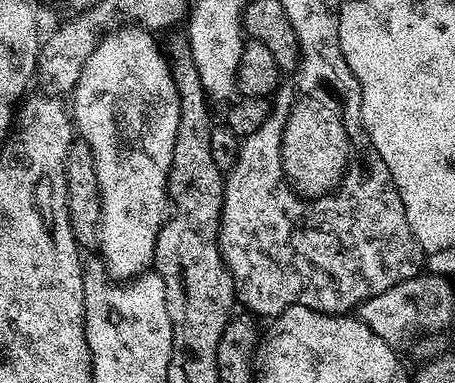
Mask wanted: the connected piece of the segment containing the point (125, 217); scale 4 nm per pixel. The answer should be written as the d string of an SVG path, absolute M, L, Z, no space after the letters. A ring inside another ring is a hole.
M137 24L113 30L98 39L92 56L82 65L72 91L72 121L77 137L91 149L95 166L101 206L96 246L102 249L100 258L111 278L125 280L149 271L154 260L158 233L168 214L166 173L172 164L172 148L176 148L180 102L163 47L154 39L157 37Z

